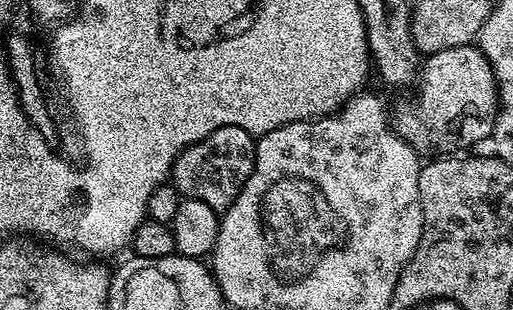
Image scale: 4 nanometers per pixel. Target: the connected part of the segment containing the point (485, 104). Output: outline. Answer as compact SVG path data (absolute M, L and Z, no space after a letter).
M476 43L463 46L451 46L447 50L428 53L419 68L419 75L415 81L417 93L401 100L391 108L391 127L412 146L418 153L453 154L456 148L469 150L472 144L480 140L488 141L493 134L493 127L497 121L497 79L487 58L481 53Z

